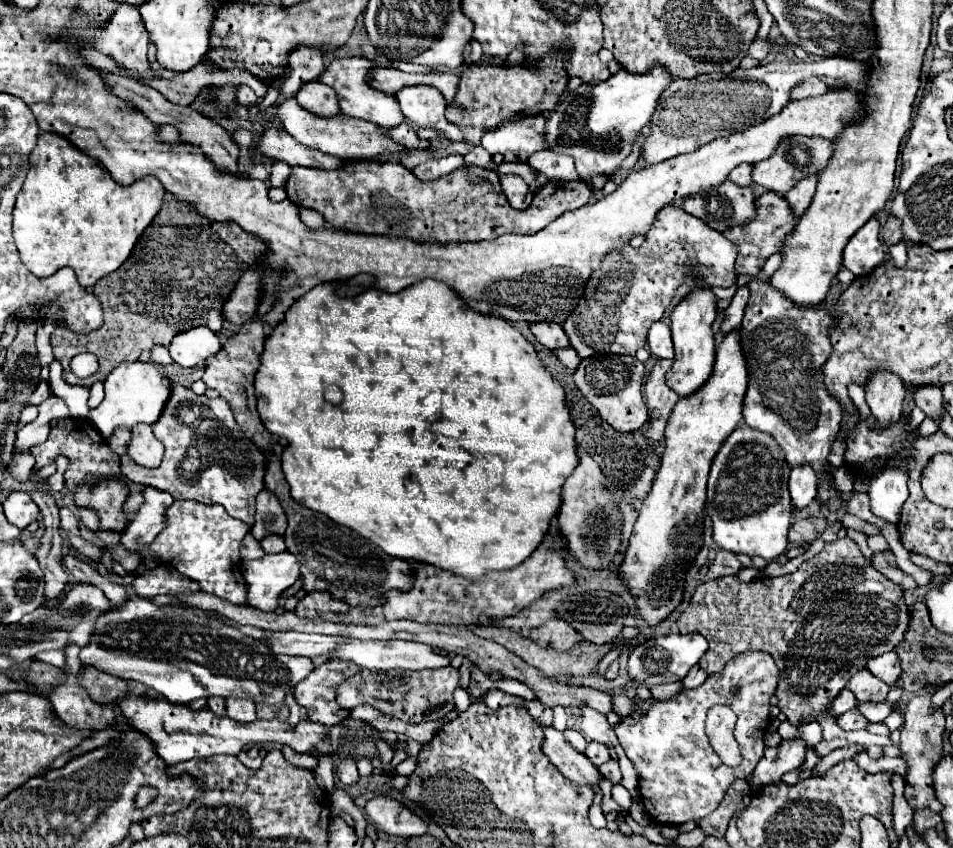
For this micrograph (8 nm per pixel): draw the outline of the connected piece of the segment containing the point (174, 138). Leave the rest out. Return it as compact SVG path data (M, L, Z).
M162 125L162 127L158 127L156 135L158 135L158 139L162 143L168 143L168 145L180 143L180 131L174 125Z

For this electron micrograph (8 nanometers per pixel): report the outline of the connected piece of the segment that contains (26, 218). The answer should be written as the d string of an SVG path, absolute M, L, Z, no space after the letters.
M40 133L30 153L30 171L18 193L14 207L14 241L22 263L38 277L50 277L60 267L72 267L82 287L92 287L98 279L116 271L132 253L142 231L152 223L164 203L164 187L152 175L132 185L116 183L110 173L68 139L56 133Z

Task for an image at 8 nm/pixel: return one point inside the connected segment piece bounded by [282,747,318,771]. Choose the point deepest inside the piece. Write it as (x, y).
(305, 760)

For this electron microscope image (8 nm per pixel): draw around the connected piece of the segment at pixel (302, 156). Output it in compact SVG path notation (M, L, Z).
M284 129L264 131L256 147L264 157L286 161L292 167L302 165L302 167L318 167L318 169L340 169L344 165L356 163L356 161L340 161L338 157L320 153L316 149L306 149L304 145L294 141L294 137Z

